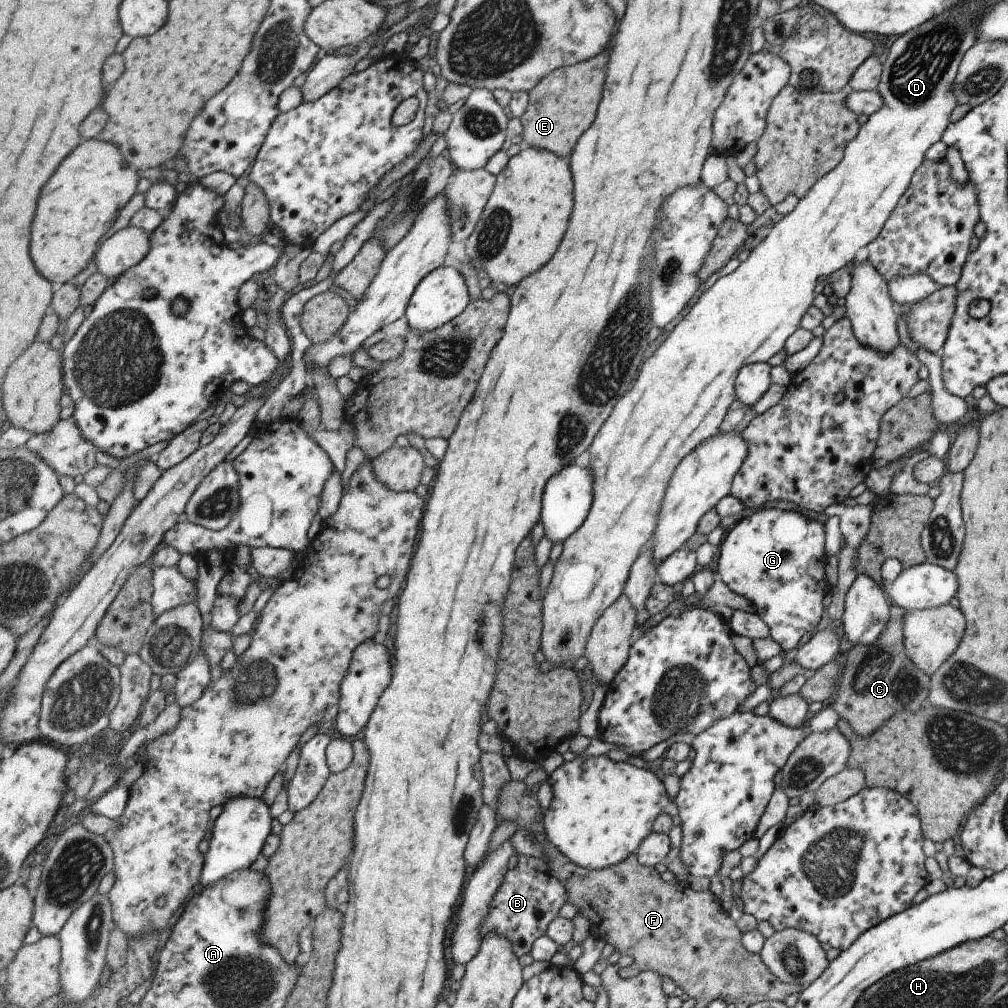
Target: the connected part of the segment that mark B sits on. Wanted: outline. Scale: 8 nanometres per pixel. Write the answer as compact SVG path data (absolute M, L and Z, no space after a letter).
M527 855L518 856L518 862L506 874L504 883L495 895L488 921L482 928L485 936L491 931L503 932L512 940L516 955L529 954L533 944L548 934L550 924L559 917L561 908L570 900L565 885L551 873L545 860Z

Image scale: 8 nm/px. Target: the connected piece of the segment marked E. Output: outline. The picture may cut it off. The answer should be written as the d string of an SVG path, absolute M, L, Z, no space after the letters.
M609 46L609 50L601 52L601 56L595 56L593 60L558 68L528 92L528 105L520 117L524 145L553 150L559 156L569 156L573 152L577 140L595 122L597 108L603 96L603 86L607 80L607 64L611 60L611 50L613 48Z

